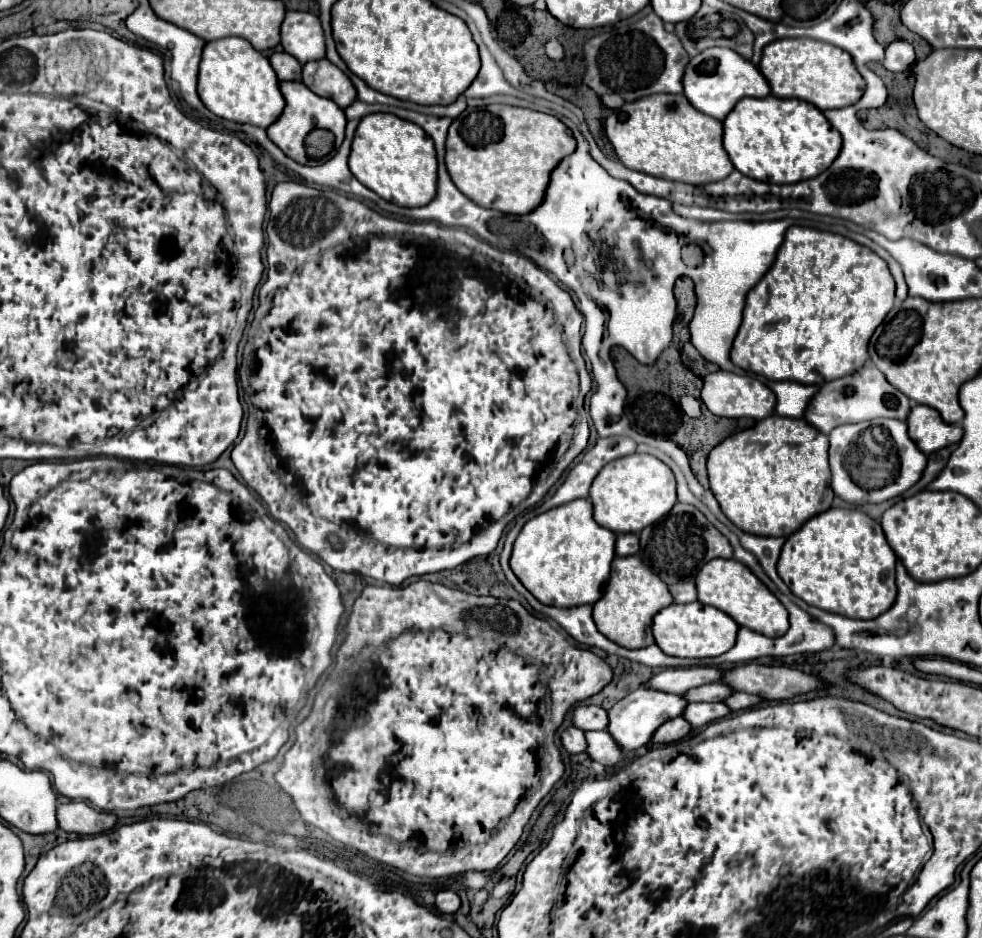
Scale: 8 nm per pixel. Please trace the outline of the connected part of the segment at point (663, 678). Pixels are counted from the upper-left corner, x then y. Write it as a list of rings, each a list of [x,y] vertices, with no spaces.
[[[703,666],[667,668],[667,670],[655,674],[645,686],[649,690],[663,690],[663,692],[671,692],[671,694],[679,694],[681,696],[689,688],[711,684],[711,682],[719,682],[721,680],[721,672],[723,670],[719,670],[719,668],[703,668]]]

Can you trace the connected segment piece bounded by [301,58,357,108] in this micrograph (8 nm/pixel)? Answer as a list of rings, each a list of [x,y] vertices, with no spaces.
[[[321,58],[319,62],[307,62],[301,74],[303,74],[305,86],[309,86],[319,96],[331,98],[341,108],[347,108],[357,98],[357,92],[351,80],[327,58]]]

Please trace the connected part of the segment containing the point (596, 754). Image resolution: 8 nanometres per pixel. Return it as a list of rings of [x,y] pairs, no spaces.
[[[585,732],[587,738],[587,754],[591,760],[603,764],[603,766],[615,766],[623,752],[621,748],[615,744],[615,740],[611,738],[609,732]]]

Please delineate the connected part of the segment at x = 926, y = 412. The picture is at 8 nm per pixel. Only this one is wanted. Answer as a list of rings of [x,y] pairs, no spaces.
[[[917,404],[911,408],[907,424],[909,424],[911,440],[925,454],[945,448],[949,444],[955,444],[963,436],[963,430],[957,424],[943,422],[937,410],[923,404]]]

